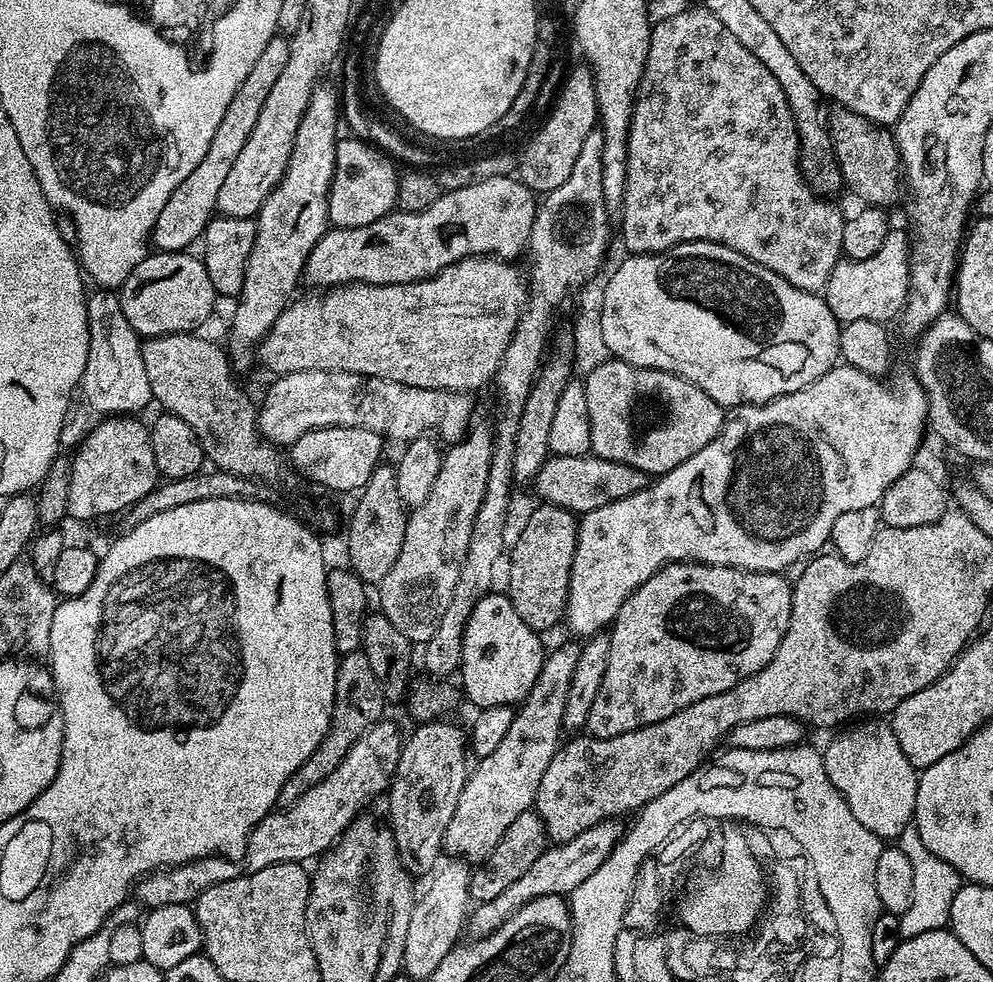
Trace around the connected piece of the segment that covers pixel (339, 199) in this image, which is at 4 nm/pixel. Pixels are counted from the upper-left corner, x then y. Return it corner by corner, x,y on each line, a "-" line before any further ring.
337,139
334,178
328,191
328,223
337,228
370,226
396,208
400,172
392,157
365,140

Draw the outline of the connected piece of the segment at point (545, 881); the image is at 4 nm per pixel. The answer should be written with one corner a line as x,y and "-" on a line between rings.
603,820
598,826
590,826
590,830
582,830
582,834
578,834
578,838
568,844
545,848
538,862
534,862
534,866
530,866
530,870
526,870
518,882
502,890
498,898
490,898
490,902
476,904
471,909
466,921
467,935
472,938
483,937
493,928
502,926
502,922
506,922
506,918
513,916
526,902
543,896
564,896
582,886
582,882
586,882
586,878
590,878
590,874
594,874
594,870
606,862
606,858
619,844
622,828
618,825
616,820

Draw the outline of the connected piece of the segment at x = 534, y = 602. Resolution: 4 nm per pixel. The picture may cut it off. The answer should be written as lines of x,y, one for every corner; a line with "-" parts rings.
541,503
540,508
536,508
528,516
528,521
524,524
524,529
520,532
520,537
516,540
516,545
511,545
512,565
508,568
508,588
506,594
518,610
518,618
526,622
535,632
547,633
547,628
552,628
556,623
564,620
564,608
568,605
568,583
570,582
570,566
574,562
574,550
576,549
576,530
578,520
571,512
565,508
559,508
554,504

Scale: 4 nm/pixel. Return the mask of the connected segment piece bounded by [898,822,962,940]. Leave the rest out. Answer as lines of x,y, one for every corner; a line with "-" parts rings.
910,823
902,830
898,839
898,847
902,854
910,860
911,869
914,870
914,886
911,895
910,908
899,915
900,938
909,940
918,934
926,934
930,930
948,928
950,918
950,902
954,902
954,894
958,894
962,877
950,862
942,862
938,854
926,850
926,842
918,834
915,823

